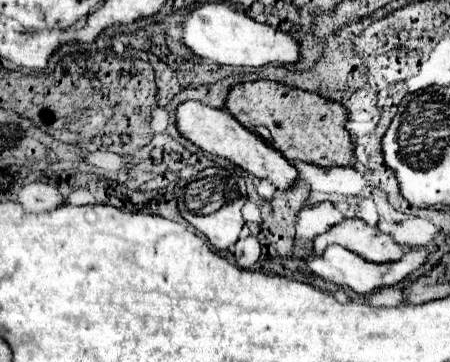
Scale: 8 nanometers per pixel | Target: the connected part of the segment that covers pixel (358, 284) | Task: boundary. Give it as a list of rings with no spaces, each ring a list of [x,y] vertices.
[[[326,248],[326,252],[322,256],[312,256],[306,260],[306,264],[310,266],[310,270],[318,276],[322,276],[324,280],[330,280],[338,286],[346,286],[346,288],[352,288],[354,292],[360,292],[360,294],[368,294],[376,288],[382,288],[382,286],[394,286],[398,282],[402,282],[406,276],[410,276],[414,270],[418,270],[420,266],[426,264],[426,258],[428,258],[428,250],[424,248],[414,248],[414,250],[408,250],[400,260],[394,260],[394,262],[386,262],[386,264],[374,264],[374,262],[366,262],[362,260],[360,256],[356,256],[354,252],[346,250],[346,248]]]

